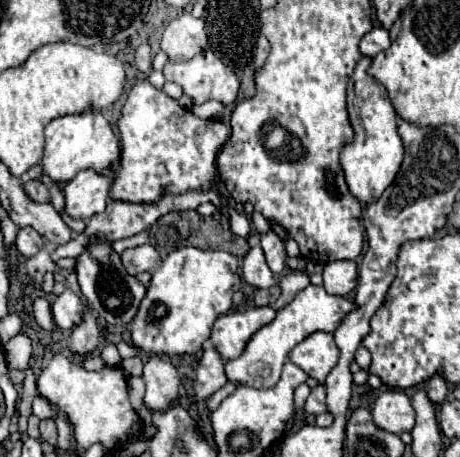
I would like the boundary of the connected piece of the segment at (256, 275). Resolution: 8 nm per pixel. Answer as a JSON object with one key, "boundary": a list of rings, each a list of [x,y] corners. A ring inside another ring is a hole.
{"boundary":[[[255,246],[247,252],[243,260],[243,276],[245,276],[245,282],[255,288],[269,288],[271,284],[275,284],[273,282],[275,278],[265,264],[265,254],[261,246]]]}

